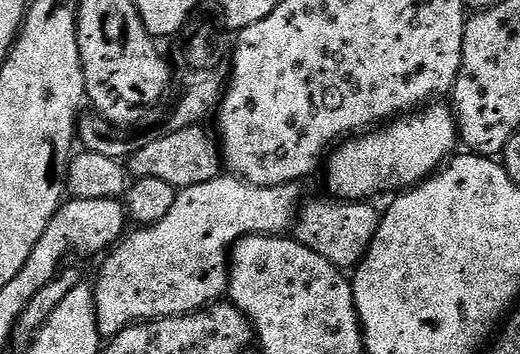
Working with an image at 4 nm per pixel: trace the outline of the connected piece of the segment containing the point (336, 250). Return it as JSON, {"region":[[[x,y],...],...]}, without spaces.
{"region":[[[367,201],[314,202],[303,208],[294,232],[295,239],[312,252],[322,256],[340,270],[357,267],[361,262],[381,222],[381,213]]]}

